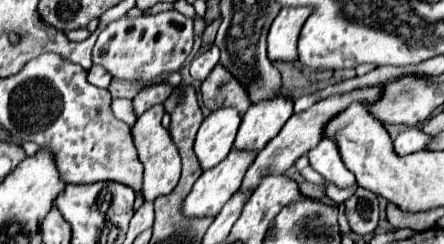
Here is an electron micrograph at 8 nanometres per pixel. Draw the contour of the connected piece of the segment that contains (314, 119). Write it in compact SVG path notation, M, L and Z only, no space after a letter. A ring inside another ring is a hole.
M367 87L367 89L357 89L357 91L351 91L351 93L345 93L345 95L333 95L333 97L327 97L327 99L321 99L319 103L315 103L313 107L309 107L307 111L301 111L301 113L293 113L289 117L289 121L283 125L283 129L279 131L277 137L273 137L263 151L257 153L255 161L251 163L251 167L247 169L245 177L243 177L243 183L241 183L241 189L239 191L249 191L249 189L255 189L261 179L263 179L263 173L285 173L301 155L309 153L321 139L323 139L323 125L325 121L329 121L329 117L333 117L333 113L339 113L341 109L345 109L349 103L353 101L375 101L377 97L381 95L381 87Z

